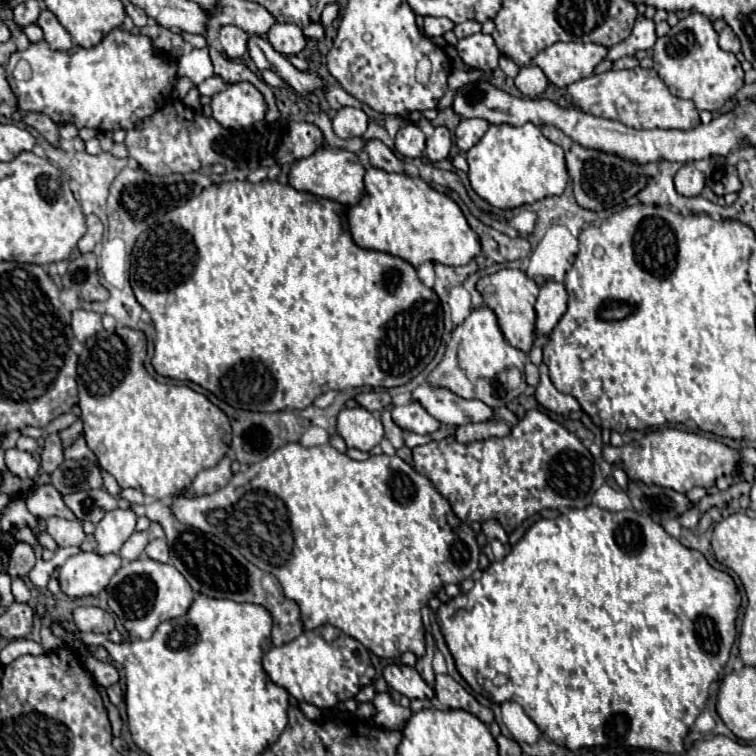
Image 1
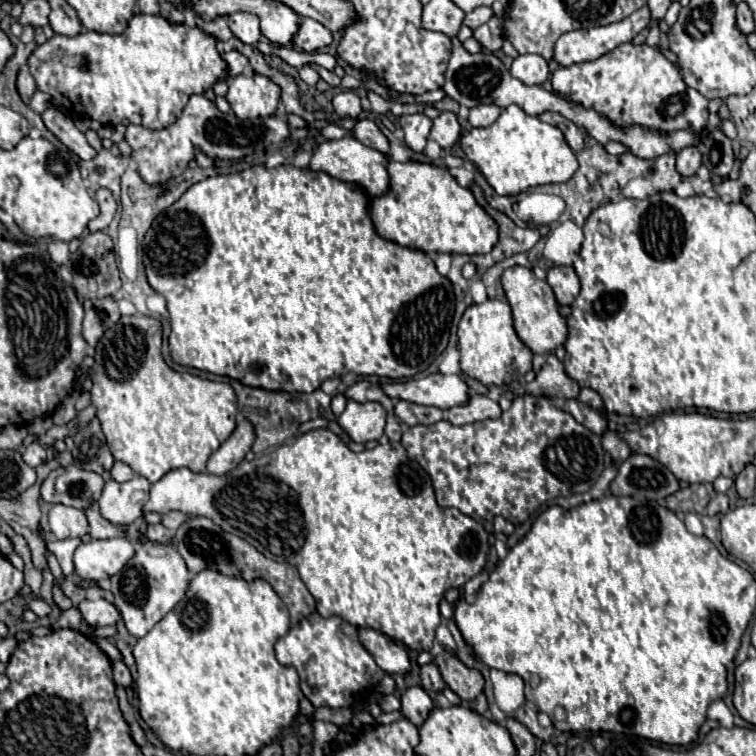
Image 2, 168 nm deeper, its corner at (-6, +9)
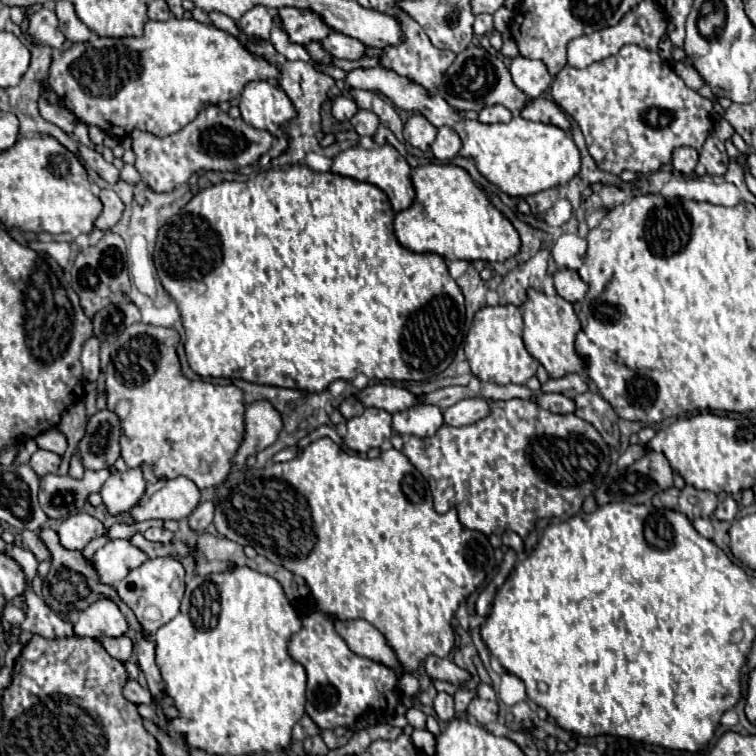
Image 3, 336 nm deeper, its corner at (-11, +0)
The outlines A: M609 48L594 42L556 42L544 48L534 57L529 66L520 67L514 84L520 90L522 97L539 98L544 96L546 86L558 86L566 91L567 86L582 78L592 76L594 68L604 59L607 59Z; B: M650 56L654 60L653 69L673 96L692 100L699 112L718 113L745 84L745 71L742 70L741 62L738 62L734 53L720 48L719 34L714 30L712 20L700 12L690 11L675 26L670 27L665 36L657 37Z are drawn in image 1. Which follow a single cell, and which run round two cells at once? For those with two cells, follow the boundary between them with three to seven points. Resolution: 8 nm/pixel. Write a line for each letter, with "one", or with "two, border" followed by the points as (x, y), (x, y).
A: two, border (530, 63), (534, 63), (541, 70), (550, 85)
B: one

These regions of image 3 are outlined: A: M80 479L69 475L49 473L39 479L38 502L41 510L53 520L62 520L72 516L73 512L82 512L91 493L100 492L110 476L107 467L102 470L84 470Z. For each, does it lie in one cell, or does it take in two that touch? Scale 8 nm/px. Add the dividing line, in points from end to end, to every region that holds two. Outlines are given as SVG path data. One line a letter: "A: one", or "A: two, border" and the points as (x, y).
A: one

